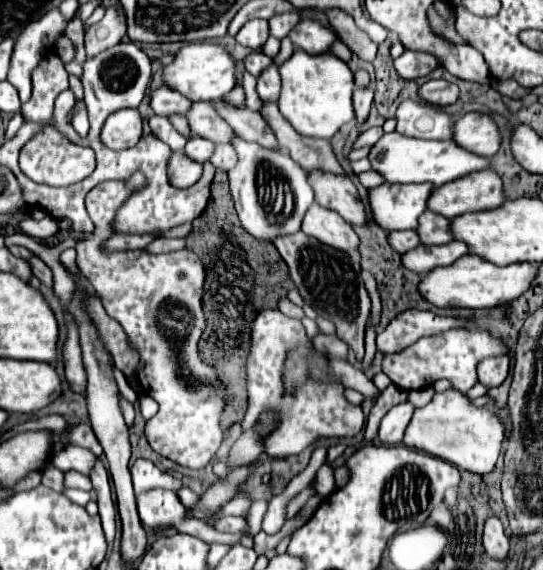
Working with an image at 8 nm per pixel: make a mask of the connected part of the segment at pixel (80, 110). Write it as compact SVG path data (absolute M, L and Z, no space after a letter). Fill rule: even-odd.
M80 100L80 106L76 106L76 116L74 116L74 120L72 120L72 126L74 126L74 130L76 130L80 136L86 136L88 130L90 130L86 106L84 106L82 100Z

